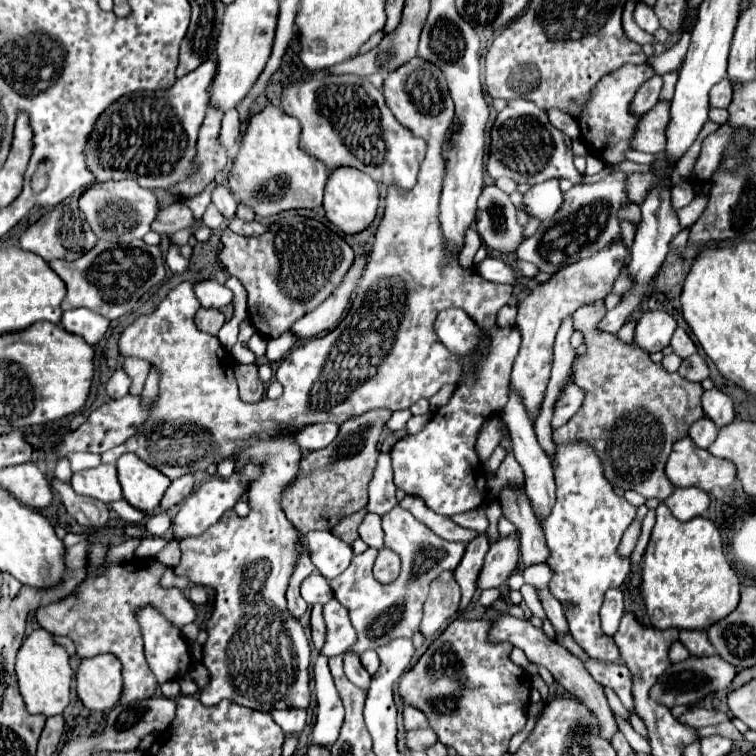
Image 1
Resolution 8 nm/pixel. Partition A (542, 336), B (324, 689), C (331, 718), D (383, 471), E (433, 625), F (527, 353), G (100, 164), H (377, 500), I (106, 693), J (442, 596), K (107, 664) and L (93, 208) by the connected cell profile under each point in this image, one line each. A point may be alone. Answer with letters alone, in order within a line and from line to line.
A F
B C
D H
E J
G
I K
L

